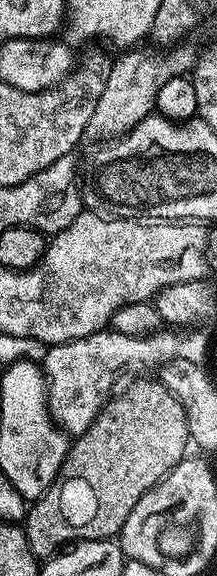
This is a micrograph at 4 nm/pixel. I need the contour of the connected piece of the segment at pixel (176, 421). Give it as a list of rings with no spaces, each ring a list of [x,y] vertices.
[[[153,379],[153,381],[135,381],[124,393],[118,393],[119,392],[116,392],[114,396],[108,400],[91,426],[89,426],[84,433],[78,434],[78,436],[70,442],[67,457],[64,459],[63,466],[55,477],[53,484],[51,484],[40,497],[34,498],[34,500],[30,502],[27,515],[21,522],[21,528],[23,534],[27,536],[27,542],[35,557],[40,559],[50,558],[72,543],[81,541],[105,541],[118,538],[121,527],[125,523],[125,519],[129,519],[129,511],[133,511],[133,507],[137,507],[141,495],[145,495],[145,491],[152,489],[178,461],[183,460],[185,456],[185,450],[183,450],[183,448],[189,445],[185,411],[182,409],[182,404],[166,389],[162,382],[159,379]]]

